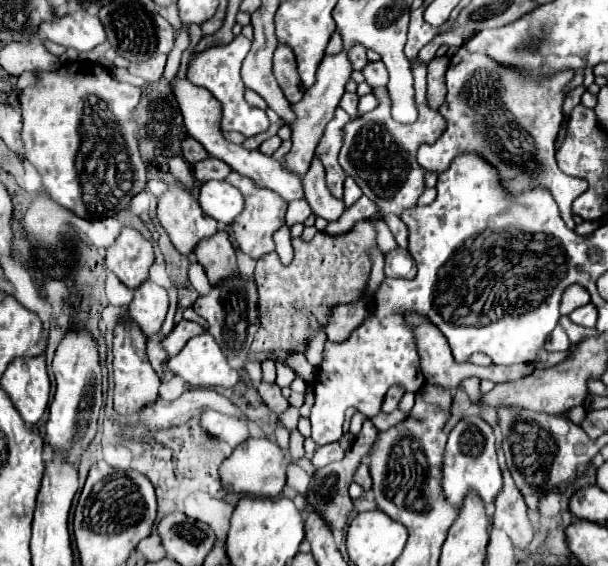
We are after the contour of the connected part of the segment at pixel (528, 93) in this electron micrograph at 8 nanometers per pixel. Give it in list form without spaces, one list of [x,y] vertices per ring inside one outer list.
[[[463,46],[451,56],[451,64],[447,70],[447,98],[441,104],[441,116],[447,120],[447,130],[441,134],[441,138],[437,138],[433,144],[421,144],[419,152],[417,152],[417,162],[425,172],[433,172],[433,174],[441,174],[449,168],[449,164],[453,162],[455,156],[459,154],[477,154],[481,156],[487,164],[491,164],[497,170],[499,176],[499,184],[513,196],[523,194],[525,190],[533,190],[533,188],[545,188],[551,192],[551,196],[555,198],[559,210],[561,210],[561,218],[565,220],[565,224],[569,228],[575,228],[573,222],[573,212],[571,212],[571,204],[577,196],[581,196],[587,190],[587,182],[581,178],[573,178],[567,176],[565,172],[559,170],[557,162],[555,162],[555,138],[557,132],[561,128],[561,104],[563,104],[563,88],[571,82],[573,78],[573,70],[559,70],[553,74],[541,74],[533,76],[527,74],[521,68],[515,66],[503,66],[497,60],[489,58],[487,54],[479,54],[479,52],[467,52]]]

